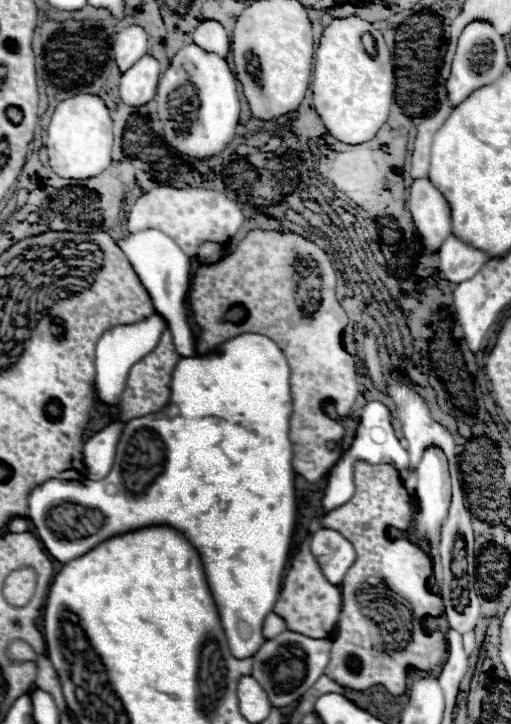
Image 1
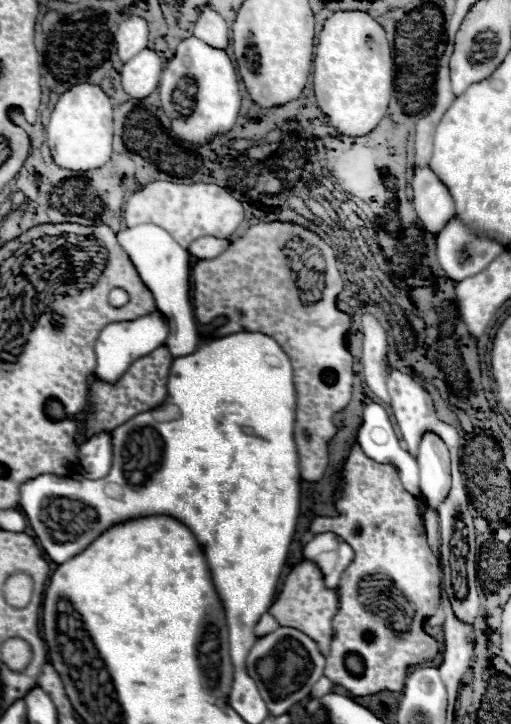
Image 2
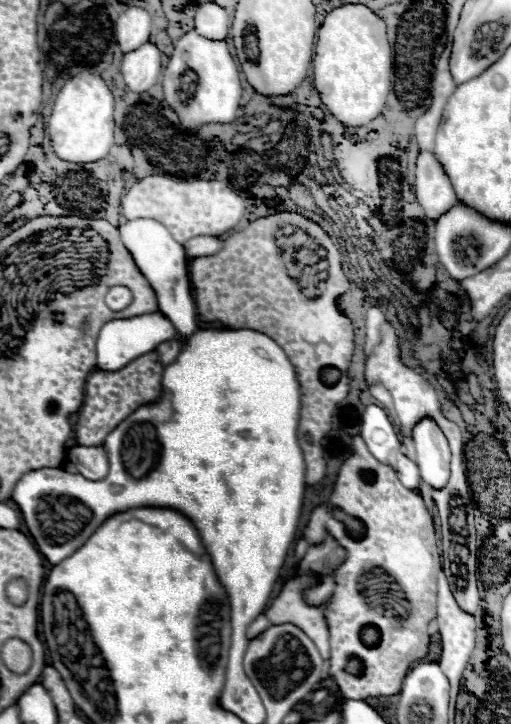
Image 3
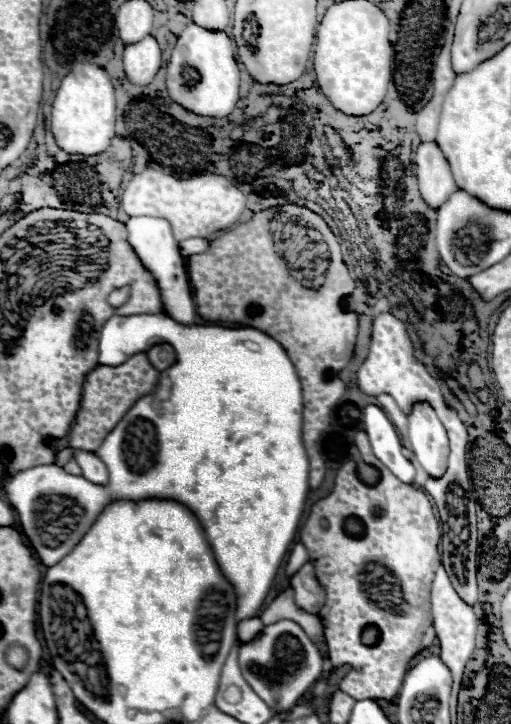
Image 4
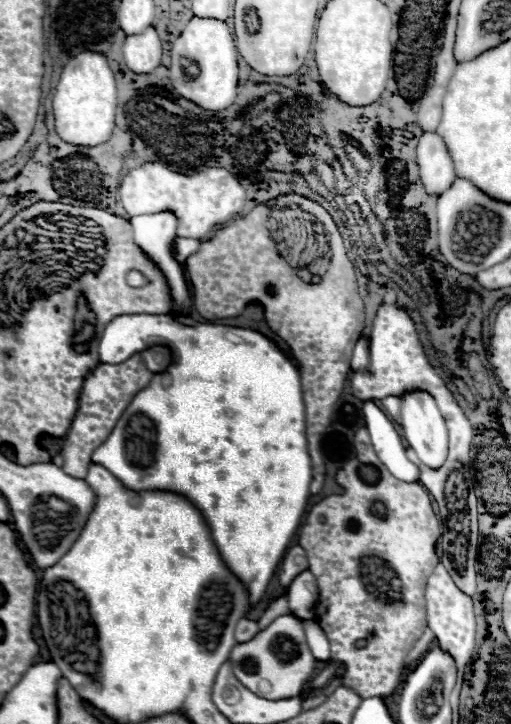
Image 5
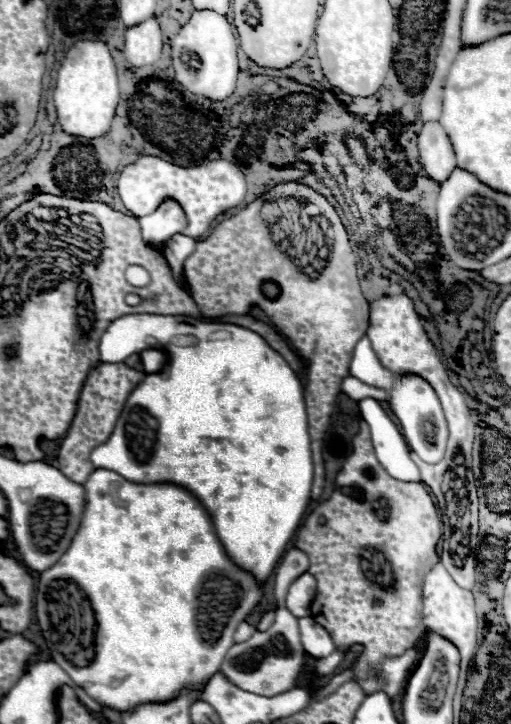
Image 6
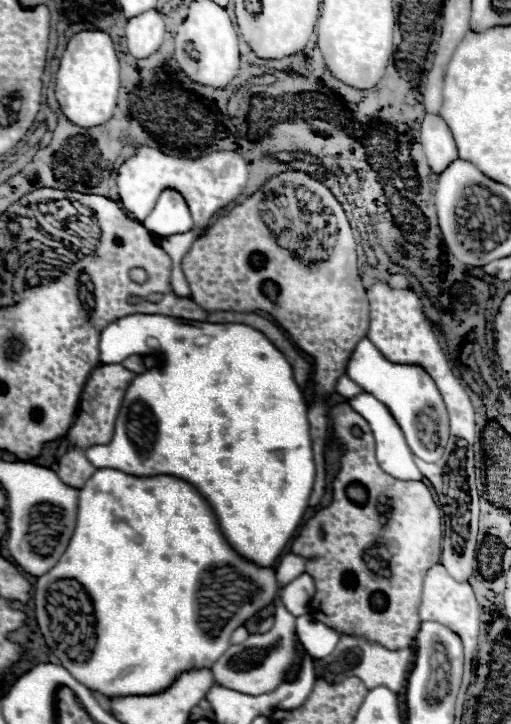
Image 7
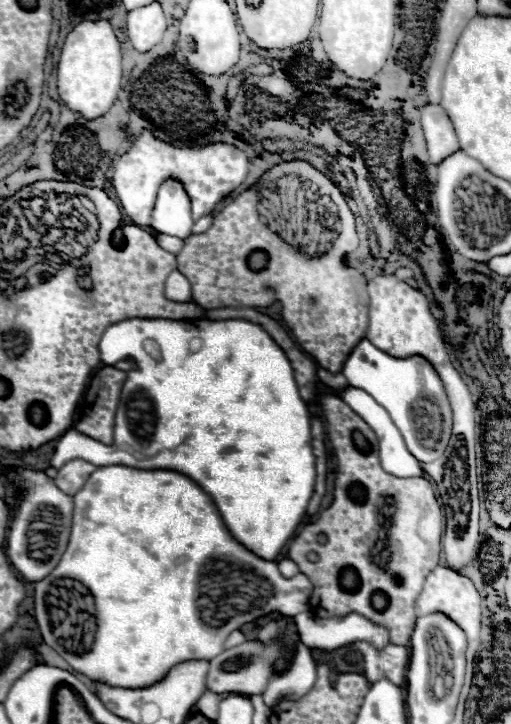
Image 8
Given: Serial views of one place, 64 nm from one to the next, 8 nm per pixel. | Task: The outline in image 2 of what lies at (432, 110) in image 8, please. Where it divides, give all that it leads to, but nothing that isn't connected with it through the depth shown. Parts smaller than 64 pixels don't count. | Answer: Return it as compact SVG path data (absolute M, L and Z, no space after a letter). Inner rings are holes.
M424 166L414 172L412 192L412 202L422 226L438 234L440 228L454 216L454 200L450 190L442 184L430 166Z

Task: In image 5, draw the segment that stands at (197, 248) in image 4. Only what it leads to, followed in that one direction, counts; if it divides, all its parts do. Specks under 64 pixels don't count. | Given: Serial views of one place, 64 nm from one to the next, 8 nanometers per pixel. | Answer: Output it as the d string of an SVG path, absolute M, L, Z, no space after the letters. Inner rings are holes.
M176 236L176 238L174 238L174 242L172 242L172 252L174 252L176 260L184 262L188 256L192 256L192 254L198 250L198 246L200 246L200 242L198 242L198 240Z

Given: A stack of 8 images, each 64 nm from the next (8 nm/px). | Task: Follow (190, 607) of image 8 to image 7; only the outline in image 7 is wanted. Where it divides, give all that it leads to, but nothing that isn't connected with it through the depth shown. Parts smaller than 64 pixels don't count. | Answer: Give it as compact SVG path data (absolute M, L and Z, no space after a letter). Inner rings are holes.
M98 468L78 494L76 528L64 556L36 584L36 620L48 648L84 686L106 696L160 692L168 688L172 684L172 676L182 670L204 666L212 668L212 664L230 648L232 632L256 612L272 604L278 596L292 616L302 616L308 612L308 604L314 596L314 580L308 574L302 574L280 588L276 584L274 568L260 568L258 564L242 558L228 544L220 532L216 514L192 484L174 476L140 478L116 468ZM60 578L78 580L94 604L96 646L88 648L90 656L82 662L70 658L68 652L62 650L62 644L56 644L54 630L48 628L52 618L44 612L44 596L48 586Z

